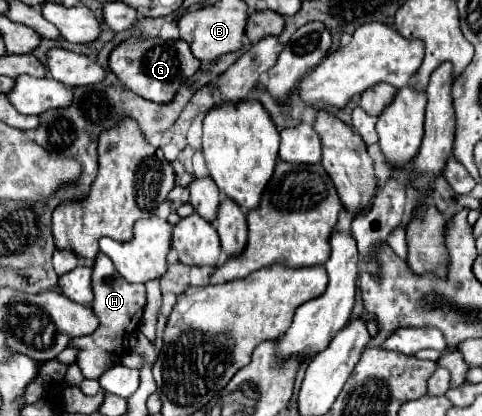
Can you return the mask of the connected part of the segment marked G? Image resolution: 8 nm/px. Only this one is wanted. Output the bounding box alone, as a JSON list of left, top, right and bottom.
[109,36,199,104]

